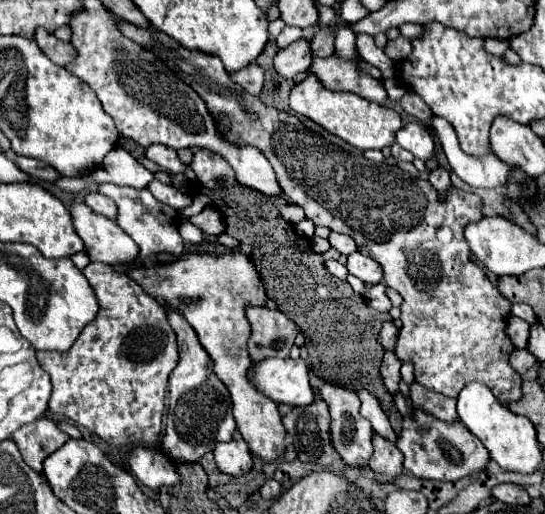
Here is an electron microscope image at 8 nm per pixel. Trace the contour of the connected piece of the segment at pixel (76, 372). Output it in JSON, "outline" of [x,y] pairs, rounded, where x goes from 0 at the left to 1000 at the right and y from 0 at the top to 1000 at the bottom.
{"outline":[[[163,512],[152,523],[152,535],[167,554],[178,589],[185,593],[178,617],[149,644],[127,683],[68,683],[68,702],[94,730],[97,745],[90,800],[127,811],[145,831],[163,835],[211,870],[240,862],[284,870],[295,850],[306,737],[328,702],[321,644],[306,625],[306,605],[211,516]]]}

